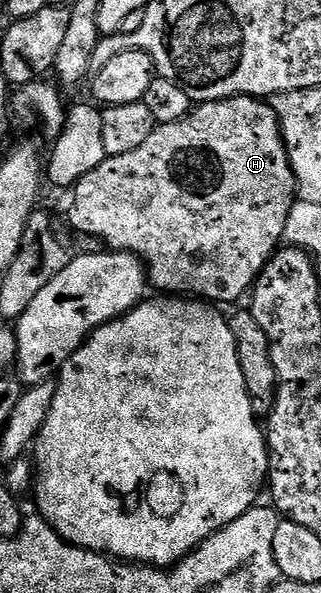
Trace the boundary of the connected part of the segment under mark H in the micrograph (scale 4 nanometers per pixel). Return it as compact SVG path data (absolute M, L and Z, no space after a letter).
M228 97L222 101L206 101L198 104L196 107L190 108L188 115L183 119L179 119L175 123L167 123L166 125L157 125L151 131L151 135L147 135L147 140L135 147L135 151L127 151L127 155L115 155L114 157L106 157L103 163L99 163L99 167L95 167L95 171L91 171L87 175L83 175L83 179L79 184L73 186L71 190L73 196L73 206L69 209L69 221L81 233L86 233L89 237L98 237L102 241L102 246L108 247L110 250L118 253L134 253L145 267L147 281L150 286L153 285L158 294L161 295L184 295L190 299L200 299L206 303L221 303L217 301L237 301L241 296L248 294L256 283L257 277L263 271L263 267L273 258L279 246L282 244L285 228L287 227L287 217L291 214L294 202L298 200L297 181L292 171L292 163L289 161L288 151L285 149L284 135L281 134L280 121L275 115L275 111L269 103L256 97Z

